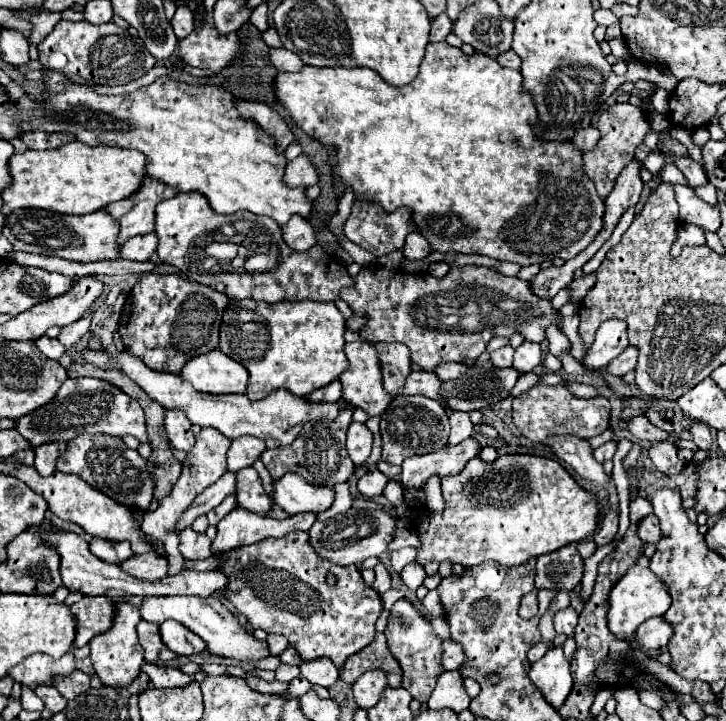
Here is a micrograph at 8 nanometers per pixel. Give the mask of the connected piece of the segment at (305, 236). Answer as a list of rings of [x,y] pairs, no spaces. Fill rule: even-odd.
[[[292,216],[290,222],[282,226],[282,236],[284,242],[296,252],[306,252],[316,244],[312,224],[300,216]]]

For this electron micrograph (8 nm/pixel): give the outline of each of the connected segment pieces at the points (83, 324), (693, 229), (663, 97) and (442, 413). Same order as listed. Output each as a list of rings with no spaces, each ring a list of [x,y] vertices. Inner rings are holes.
[[[92,314],[80,318],[80,320],[74,322],[74,324],[68,324],[66,328],[62,328],[58,340],[60,340],[66,348],[72,348],[84,334],[88,334],[88,330],[90,330],[90,322],[92,322]]]
[[[680,224],[678,226],[678,242],[674,244],[674,254],[678,254],[684,246],[702,246],[706,244],[704,230],[694,224]]]
[[[658,88],[654,96],[651,98],[654,109],[661,114],[669,112],[669,98],[671,93],[663,88]]]
[[[396,396],[388,410],[380,418],[380,432],[382,432],[382,458],[390,464],[400,466],[406,458],[428,454],[448,444],[450,424],[444,406],[438,400],[426,396]]]

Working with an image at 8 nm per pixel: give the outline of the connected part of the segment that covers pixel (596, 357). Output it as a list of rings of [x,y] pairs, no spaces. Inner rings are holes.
[[[606,320],[598,328],[596,340],[590,346],[588,354],[582,358],[582,366],[590,372],[604,370],[616,356],[622,354],[622,350],[626,346],[628,346],[626,322],[624,320]]]

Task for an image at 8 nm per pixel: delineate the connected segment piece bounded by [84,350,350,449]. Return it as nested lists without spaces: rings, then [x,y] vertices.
[[[86,350],[84,352],[86,360],[90,360],[92,364],[100,366],[100,368],[120,368],[130,380],[134,380],[152,400],[156,400],[158,404],[162,404],[164,408],[178,408],[182,412],[186,412],[186,416],[190,418],[192,424],[198,426],[212,426],[216,430],[220,430],[226,438],[234,440],[238,436],[250,434],[250,436],[258,436],[262,438],[267,449],[278,448],[278,446],[288,446],[296,440],[296,436],[300,434],[302,426],[310,420],[320,420],[320,418],[328,418],[328,420],[336,420],[342,408],[348,408],[350,404],[346,400],[338,400],[338,402],[310,402],[308,398],[300,398],[294,396],[292,392],[286,392],[284,388],[274,390],[270,396],[266,396],[264,400],[252,402],[248,400],[244,394],[202,394],[196,392],[188,382],[184,382],[180,376],[176,374],[164,374],[164,372],[154,372],[150,370],[140,358],[130,356],[128,352],[120,352],[118,356],[110,356],[108,352],[94,352],[94,350]]]

